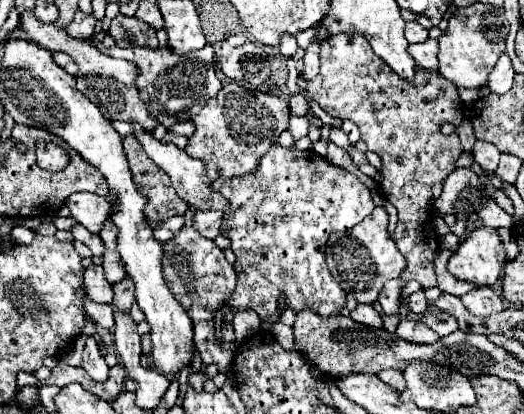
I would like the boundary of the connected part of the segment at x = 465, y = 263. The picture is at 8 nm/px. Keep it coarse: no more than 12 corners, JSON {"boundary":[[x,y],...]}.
{"boundary":[[477,227],[451,255],[457,279],[493,285],[507,261],[495,227]]}

